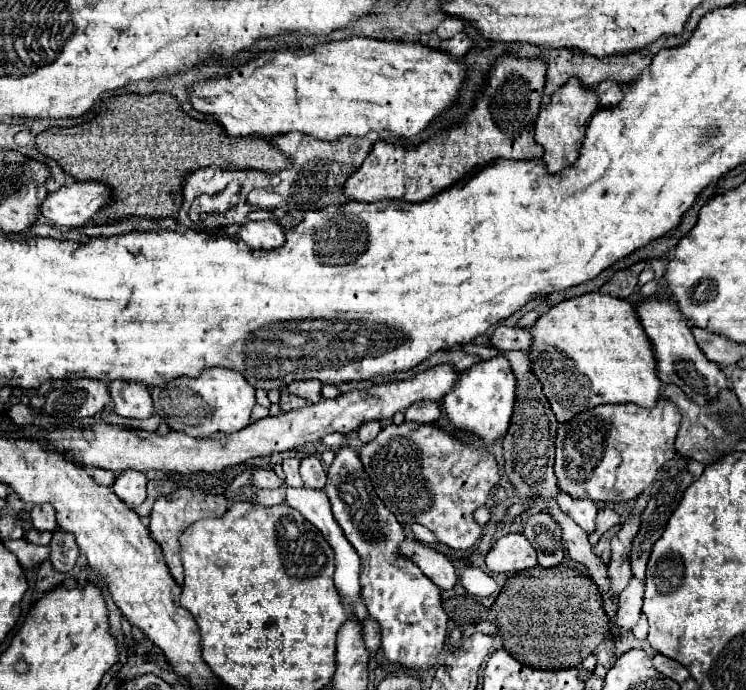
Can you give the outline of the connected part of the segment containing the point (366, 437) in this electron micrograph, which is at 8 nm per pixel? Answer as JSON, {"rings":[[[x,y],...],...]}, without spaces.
{"rings":[[[371,421],[371,423],[365,423],[363,427],[359,427],[359,439],[361,443],[369,443],[375,439],[375,435],[381,431],[379,423],[377,421]]]}

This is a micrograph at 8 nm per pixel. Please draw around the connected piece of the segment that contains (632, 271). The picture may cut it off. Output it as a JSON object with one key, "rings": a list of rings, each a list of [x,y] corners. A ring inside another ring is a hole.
{"rings":[[[645,261],[643,263],[637,263],[629,269],[623,269],[623,271],[617,271],[611,281],[607,281],[601,291],[603,293],[613,293],[613,297],[619,297],[619,299],[629,299],[637,287],[637,277],[639,273],[645,269]]]}

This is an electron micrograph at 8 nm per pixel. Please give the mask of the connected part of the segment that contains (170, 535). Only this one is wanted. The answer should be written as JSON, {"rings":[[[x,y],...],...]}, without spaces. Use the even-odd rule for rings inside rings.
{"rings":[[[175,489],[171,495],[167,497],[159,497],[153,505],[151,511],[151,523],[149,523],[149,533],[151,537],[161,545],[167,567],[173,575],[173,579],[181,585],[183,583],[183,565],[181,565],[181,545],[179,545],[179,537],[185,533],[187,527],[191,527],[195,521],[199,519],[209,519],[209,517],[221,517],[229,507],[229,501],[225,495],[211,495],[211,493],[199,493],[197,497],[191,489]]]}

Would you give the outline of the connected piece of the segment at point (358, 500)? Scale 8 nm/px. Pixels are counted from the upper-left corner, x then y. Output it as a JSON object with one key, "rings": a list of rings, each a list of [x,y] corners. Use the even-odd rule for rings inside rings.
{"rings":[[[345,445],[335,451],[335,459],[327,471],[325,493],[331,501],[335,521],[361,557],[361,597],[373,619],[381,625],[383,655],[401,663],[405,669],[427,671],[443,651],[443,641],[449,631],[439,587],[419,567],[399,555],[397,543],[405,537],[403,527],[375,495],[369,475],[353,447]]]}

